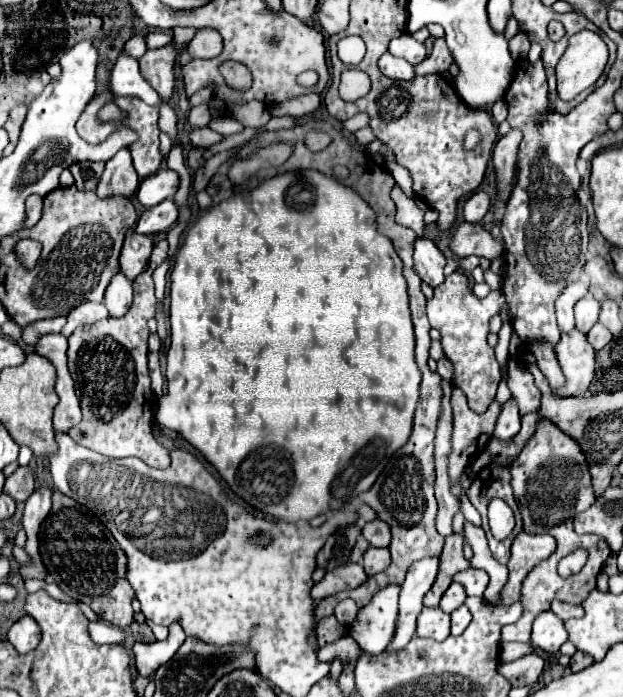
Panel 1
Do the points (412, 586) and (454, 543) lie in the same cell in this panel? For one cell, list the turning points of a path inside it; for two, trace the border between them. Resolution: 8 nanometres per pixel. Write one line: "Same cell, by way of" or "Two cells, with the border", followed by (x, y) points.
Two cells, with the border (424, 607), (424, 596), (433, 586), (439, 572), (440, 556)

